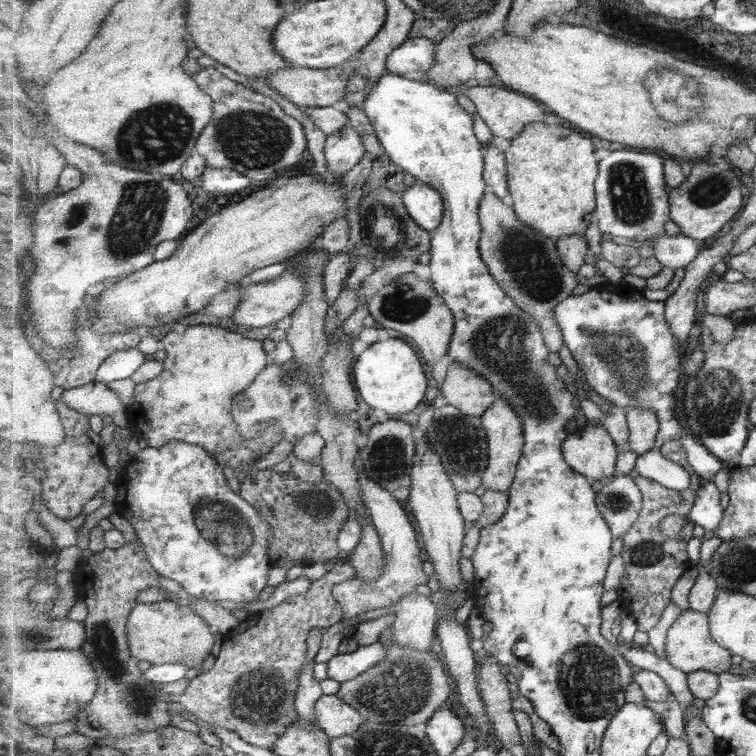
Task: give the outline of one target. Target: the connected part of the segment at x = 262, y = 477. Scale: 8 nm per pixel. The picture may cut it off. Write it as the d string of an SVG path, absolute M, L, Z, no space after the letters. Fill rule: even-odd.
M267 467L264 470L255 471L241 480L239 494L246 501L249 501L254 507L260 510L265 519L274 526L275 535L273 542L270 544L269 557L275 566L289 570L291 566L299 566L303 564L316 564L319 562L335 562L339 556L339 546L337 546L337 536L341 534L345 523L349 520L349 503L345 499L345 495L331 485L329 481L306 482L297 478L295 471L287 472L287 480L285 473L275 472L273 467Z

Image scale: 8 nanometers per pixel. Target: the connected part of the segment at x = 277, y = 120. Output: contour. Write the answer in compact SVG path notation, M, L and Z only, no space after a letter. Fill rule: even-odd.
M207 68L192 75L215 102L211 123L198 138L196 152L207 159L208 166L241 172L253 180L272 181L292 172L305 156L308 146L304 123L290 115L277 100L223 75L217 68Z

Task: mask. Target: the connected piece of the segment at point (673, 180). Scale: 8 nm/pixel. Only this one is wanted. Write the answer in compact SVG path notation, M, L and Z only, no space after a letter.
M673 156L665 159L664 170L666 182L673 188L670 194L670 220L680 227L681 233L700 242L710 241L743 210L743 182L737 172L703 160L686 175L681 168L681 160Z

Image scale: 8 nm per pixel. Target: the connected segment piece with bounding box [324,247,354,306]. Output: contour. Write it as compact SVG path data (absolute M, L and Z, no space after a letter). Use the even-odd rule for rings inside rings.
M348 247L342 253L331 256L328 264L324 269L324 286L328 297L328 304L331 306L339 299L341 292L344 290L346 278L354 264L351 263L349 252L351 247Z

